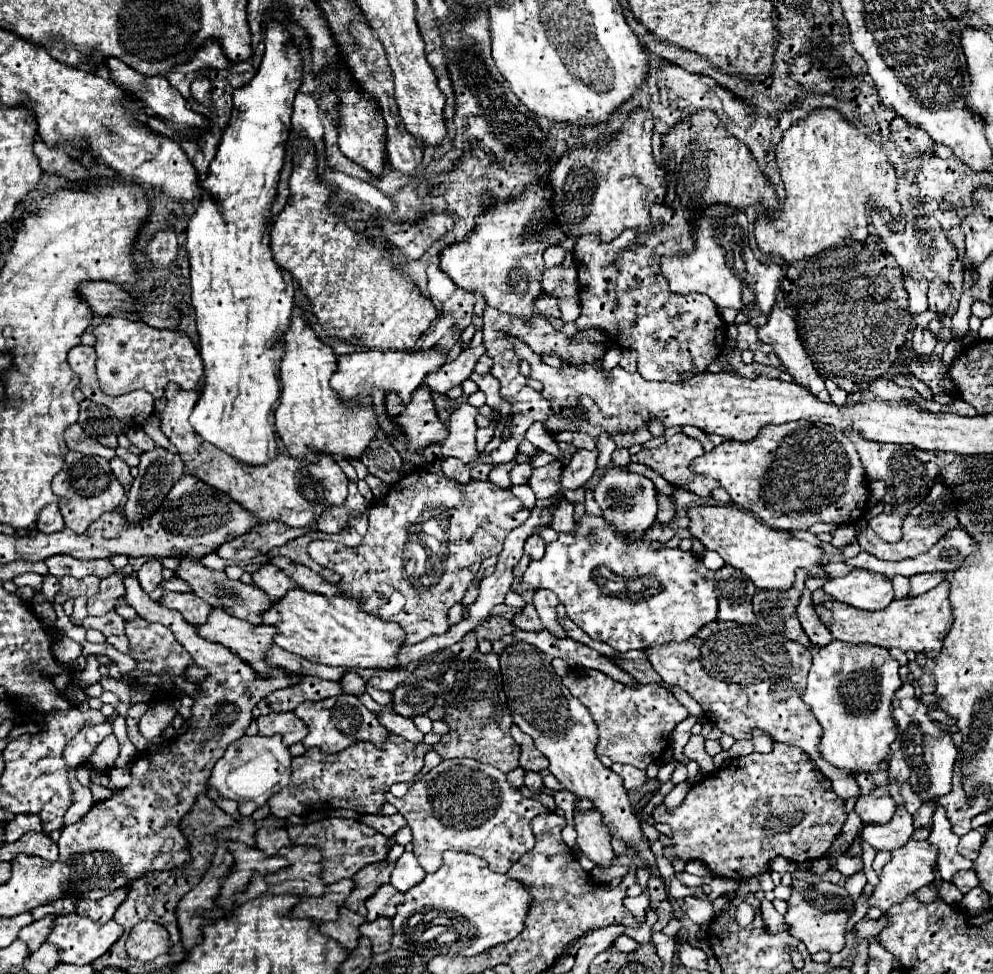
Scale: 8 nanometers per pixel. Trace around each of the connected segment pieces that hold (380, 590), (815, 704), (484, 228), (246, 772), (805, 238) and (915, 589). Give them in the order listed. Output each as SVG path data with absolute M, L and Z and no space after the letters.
M413 473L415 475L403 477L399 483L395 483L387 495L373 501L369 509L369 531L365 533L361 545L345 547L333 541L313 541L309 545L313 561L341 575L337 589L343 593L343 597L359 601L365 613L379 615L385 621L397 621L401 625L405 631L403 645L415 645L449 629L447 611L453 603L463 599L469 583L479 571L481 561L491 555L499 555L511 529L525 523L529 517L529 509L515 495L511 495L509 489L499 489L491 481L469 481L467 485L461 485L443 473Z
M835 639L813 653L807 689L801 699L811 707L811 713L823 729L817 745L821 759L853 777L859 773L871 775L881 769L887 761L889 745L897 737L891 711L895 691L901 687L897 671L899 663L885 647L853 645Z
M531 183L527 191L519 199L509 199L509 201L493 201L491 197L487 203L491 207L477 217L477 227L475 231L461 243L453 243L441 251L441 271L461 289L483 295L485 303L501 313L509 313L521 319L529 319L535 313L535 299L541 295L541 277L543 277L543 251L545 245L557 243L561 239L559 229L553 225L553 211L549 205L549 189L547 185L541 183Z
M281 735L273 737L241 737L233 741L225 749L225 755L215 763L211 777L209 777L209 787L215 789L223 799L233 799L237 803L253 801L261 809L271 795L279 793L283 787L291 783L291 753L283 745Z
M817 109L805 121L791 125L783 133L781 143L777 145L775 159L787 197L777 217L757 217L755 239L763 253L779 255L787 265L791 265L793 261L805 261L809 257L815 257L823 249L845 243L847 239L867 239L871 209L885 209L895 213L899 207L895 199L895 169L881 153L879 143L867 139L833 109Z
M919 573L909 577L909 595L907 597L919 597L927 591L931 591L933 587L937 587L941 581L945 579L945 573Z

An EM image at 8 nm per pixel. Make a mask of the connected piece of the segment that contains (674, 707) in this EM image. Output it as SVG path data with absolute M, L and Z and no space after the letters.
M571 669L563 683L571 695L589 709L597 723L597 755L607 755L613 763L627 763L637 769L645 769L651 761L659 761L661 753L669 747L673 727L689 717L687 709L673 697L673 693L657 683L631 687L593 669Z

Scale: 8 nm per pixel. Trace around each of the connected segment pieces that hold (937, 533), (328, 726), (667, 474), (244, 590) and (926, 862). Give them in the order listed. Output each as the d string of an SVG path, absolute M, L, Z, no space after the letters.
M937 481L933 485L933 489L929 491L929 495L925 497L923 503L919 503L915 509L911 509L911 513L905 517L903 523L903 537L897 543L885 543L881 541L867 525L865 517L861 517L859 521L859 533L857 533L857 541L861 545L863 551L875 555L877 559L883 561L901 561L901 559L911 559L917 555L927 553L949 529L959 527L959 519L957 519L957 503L953 499L953 491L949 491L949 485L945 485L943 481Z
M337 695L337 697L321 699L315 703L305 701L295 709L295 713L309 729L307 737L301 743L305 747L317 747L323 753L339 753L359 741L371 741L375 747L383 749L387 743L387 737L389 737L389 731L377 721L377 715L371 713L369 709L365 709L361 705L361 701L353 695Z
M683 433L673 435L657 449L643 449L637 453L637 461L659 473L673 487L687 489L699 497L709 497L717 489L717 481L701 477L689 469L691 461L705 453L703 445Z
M181 559L181 567L175 571L177 577L181 577L183 581L189 583L189 587L193 589L195 595L199 595L201 599L205 599L209 605L225 609L229 615L245 619L253 625L261 625L261 609L269 609L269 605L273 605L273 599L267 597L265 593L261 593L261 589L257 589L255 585L243 585L241 581L231 581L227 579L227 575L223 571L211 571L205 569L197 563L197 559Z
M907 841L903 847L891 851L891 861L881 869L879 885L875 885L873 893L867 899L867 905L887 911L889 905L901 901L901 897L915 893L917 889L929 885L933 881L933 865L935 863L937 863L935 847L931 847L927 841Z

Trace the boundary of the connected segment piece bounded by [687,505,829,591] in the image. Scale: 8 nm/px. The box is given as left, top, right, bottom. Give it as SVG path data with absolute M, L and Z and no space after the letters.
M693 505L687 509L687 515L691 519L691 535L699 539L705 549L717 551L727 565L743 571L757 589L787 591L793 587L797 569L807 571L811 577L829 579L823 563L825 553L821 547L809 545L807 541L793 537L789 531L771 529L741 509L729 505Z

